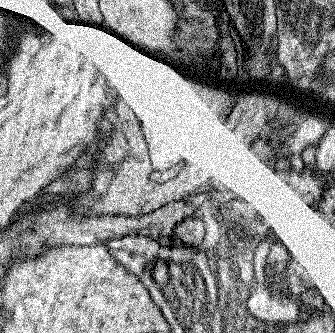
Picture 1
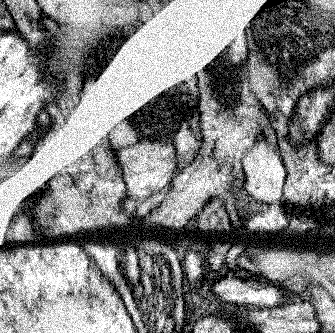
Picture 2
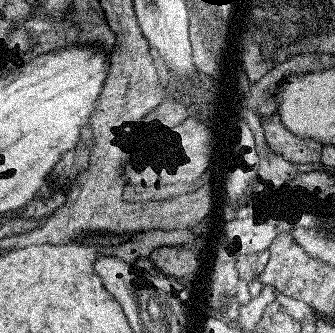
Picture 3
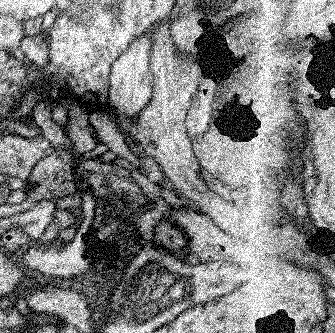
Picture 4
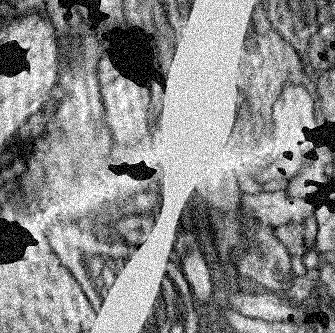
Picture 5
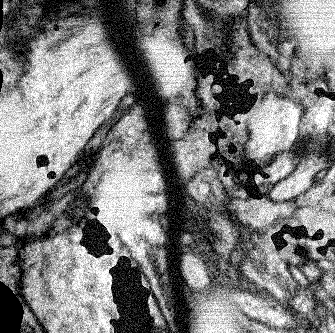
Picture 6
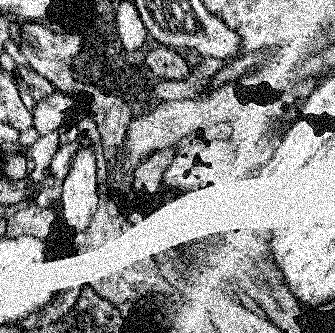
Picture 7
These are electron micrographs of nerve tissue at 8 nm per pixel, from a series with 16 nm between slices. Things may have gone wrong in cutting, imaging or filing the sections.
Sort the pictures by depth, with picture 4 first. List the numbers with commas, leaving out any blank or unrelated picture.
4, 1, 2, 6, 5, 7, 3

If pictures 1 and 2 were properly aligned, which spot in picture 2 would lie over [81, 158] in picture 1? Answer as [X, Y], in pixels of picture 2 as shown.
[22, 145]

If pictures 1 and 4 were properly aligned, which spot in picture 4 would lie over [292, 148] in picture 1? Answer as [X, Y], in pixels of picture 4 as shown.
[120, 150]

